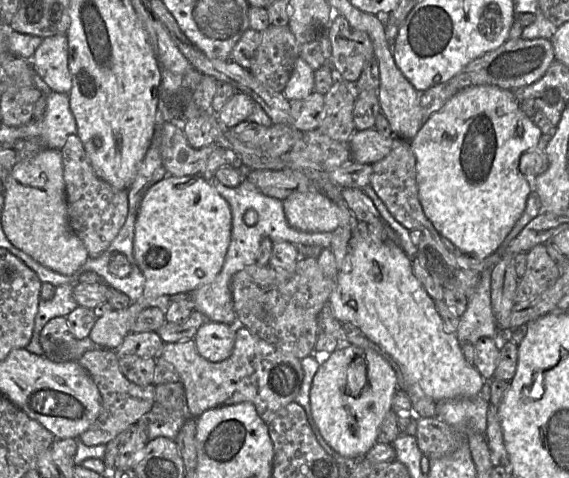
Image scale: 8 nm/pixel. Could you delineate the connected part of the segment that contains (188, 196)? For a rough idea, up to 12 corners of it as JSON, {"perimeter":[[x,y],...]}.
{"perimeter":[[201,175],[146,192],[134,258],[149,299],[220,273],[229,203]]}

